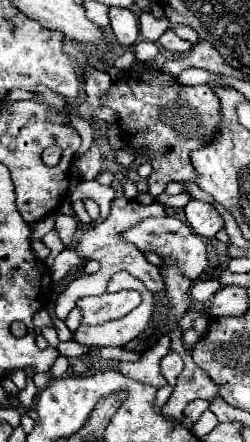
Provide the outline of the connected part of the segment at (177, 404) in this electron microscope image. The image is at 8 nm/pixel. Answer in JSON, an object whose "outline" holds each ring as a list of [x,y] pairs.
{"outline":[[[182,332],[172,334],[172,350],[182,354],[184,358],[184,370],[180,372],[178,380],[176,380],[176,388],[170,396],[170,400],[166,402],[166,406],[162,408],[162,412],[174,420],[182,420],[182,412],[184,408],[194,402],[194,400],[216,400],[218,398],[218,386],[192,362],[192,356],[184,352],[182,346]]]}

